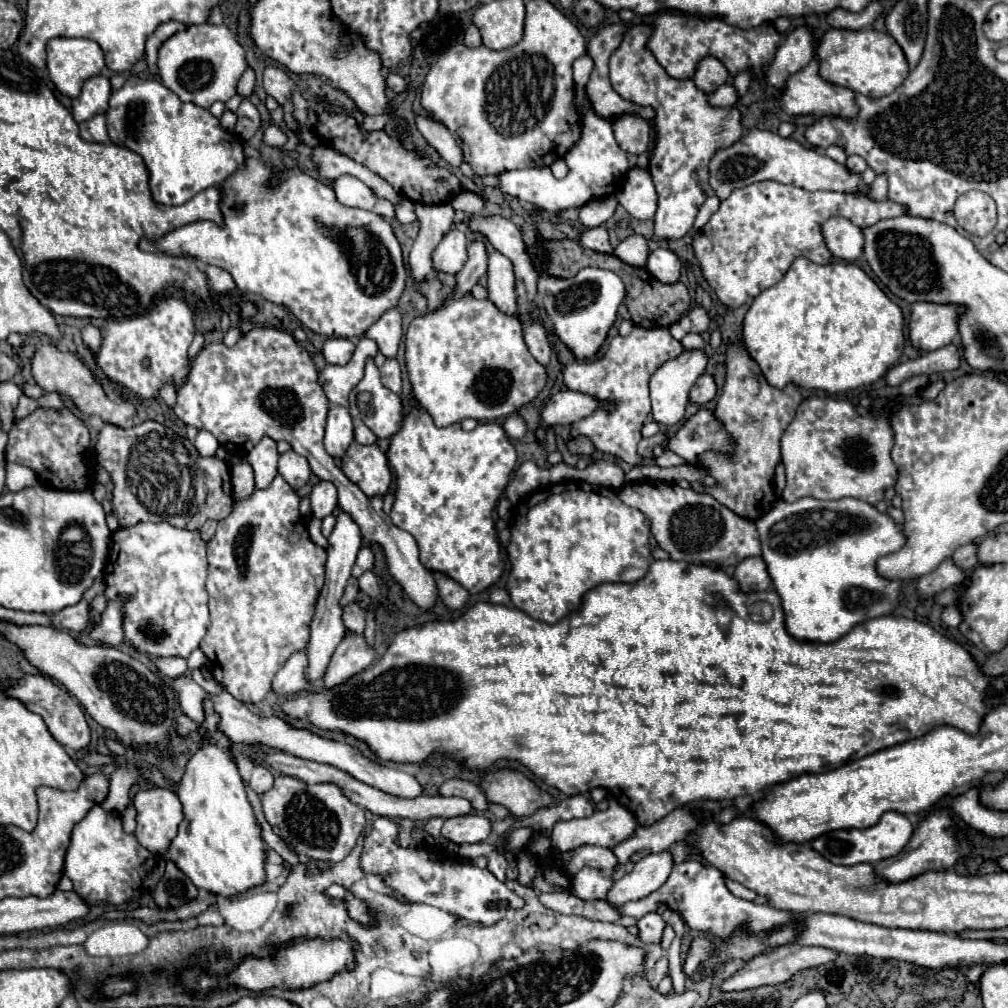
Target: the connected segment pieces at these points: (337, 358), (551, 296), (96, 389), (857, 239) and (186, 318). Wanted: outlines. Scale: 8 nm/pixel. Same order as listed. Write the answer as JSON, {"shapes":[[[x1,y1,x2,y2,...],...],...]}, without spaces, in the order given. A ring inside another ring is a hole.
{"shapes":[[[328,339,324,343,324,359,330,363,330,365,346,365,354,353,354,343,350,339]],[[582,269,574,279,558,279,558,277,540,277,538,279,538,297,554,323,554,331,558,339,574,353,576,359,584,361,598,353,610,327,616,321,618,307,626,297,622,279,612,271,600,269]],[[54,343,40,345,38,351,36,351,36,355,32,357,32,377,36,379,36,383,44,391,58,391,58,393,64,393,64,395,72,397,72,401,78,405,78,409,84,411,84,413,88,413,88,415,98,415,106,423,114,423,114,425,124,427,124,429,130,429,134,425,136,407,132,403,128,403,128,401,122,401,122,403,112,401,104,393,102,385,94,379,92,371,72,351,62,351]],[[830,217,822,225,822,235,824,235,826,247,836,259,852,263,862,255,862,243,864,243,862,231,850,219]],[[158,299,154,307,140,317,124,319,118,323,110,321,102,329,102,335,104,341,100,345,96,359,104,373,146,399,156,397,162,383,174,381,176,385,182,385,188,375,186,351,194,339,194,311,184,299],[144,357,150,359,148,369,142,369]]]}

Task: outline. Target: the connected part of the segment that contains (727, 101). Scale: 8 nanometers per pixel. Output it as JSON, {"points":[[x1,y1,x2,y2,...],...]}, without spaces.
{"points":[[718,87,712,95,710,95,710,105,716,105,716,107,732,107,738,103,738,93,736,89,724,89,724,87]]}

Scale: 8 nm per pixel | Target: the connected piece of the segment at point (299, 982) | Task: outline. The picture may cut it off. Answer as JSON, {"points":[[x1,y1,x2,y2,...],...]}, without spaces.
{"points":[[310,939,310,941,294,941,294,945,280,949,272,959,246,959,228,975,228,979,236,987,246,987,250,991,262,991,270,987,296,989,296,987,312,987,316,983,322,983,348,965,352,965,352,945,348,941]]}

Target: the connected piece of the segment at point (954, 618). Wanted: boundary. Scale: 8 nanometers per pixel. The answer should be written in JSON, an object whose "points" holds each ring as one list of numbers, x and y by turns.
{"points":[[956,605,944,607,944,611,942,611,942,621,944,621,946,625,950,625,950,627,958,627,958,623,962,621,958,607,956,607]]}

